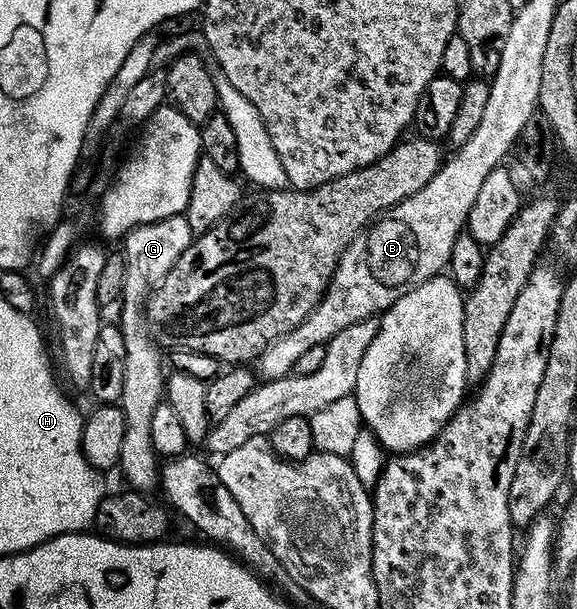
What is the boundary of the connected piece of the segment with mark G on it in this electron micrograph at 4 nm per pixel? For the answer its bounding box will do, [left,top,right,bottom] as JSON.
[118,215,194,495]

